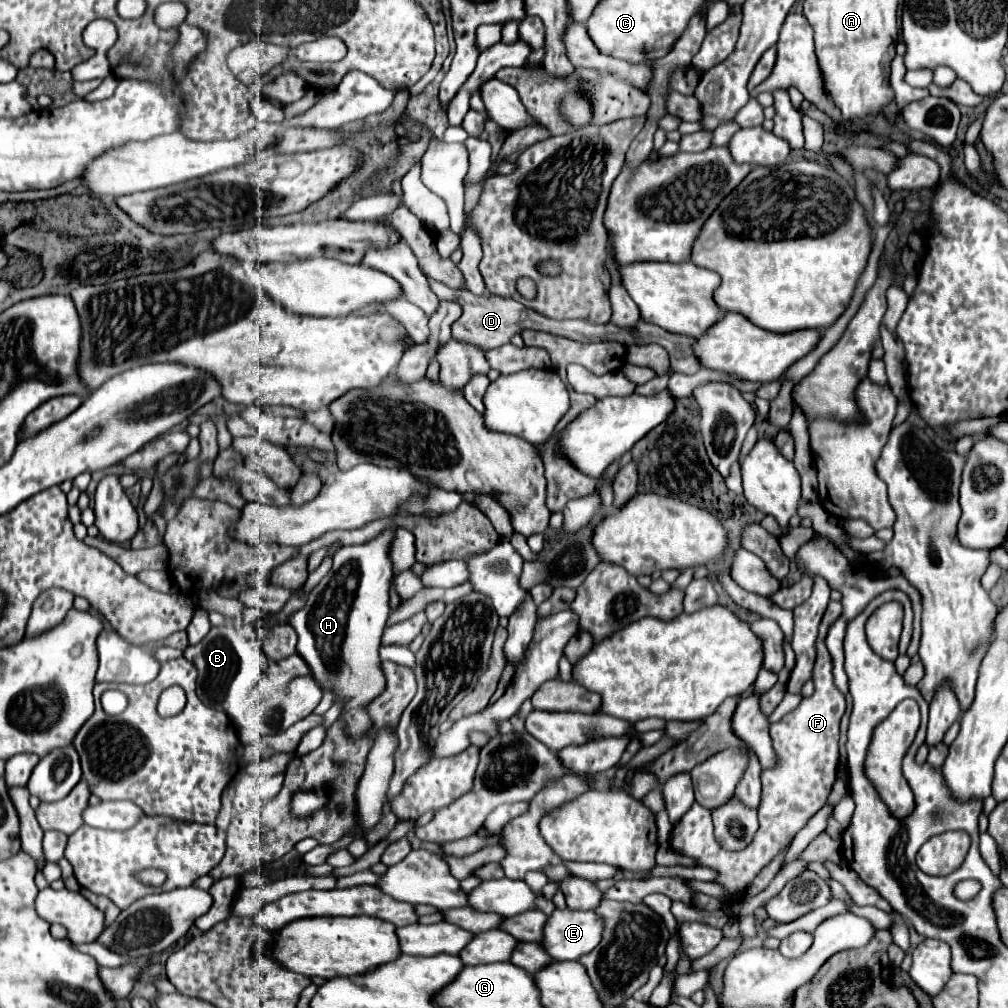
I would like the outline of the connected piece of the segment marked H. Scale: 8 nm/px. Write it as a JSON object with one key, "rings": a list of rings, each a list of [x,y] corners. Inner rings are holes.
{"rings":[[[383,532],[383,536],[371,542],[337,550],[329,574],[307,594],[305,606],[287,618],[299,634],[297,650],[311,666],[313,678],[321,688],[329,688],[337,692],[341,700],[347,700],[341,716],[353,738],[371,728],[365,704],[383,692],[379,646],[391,612],[387,588],[393,576],[391,562],[387,562],[387,544],[391,544],[391,536],[393,532]]]}

